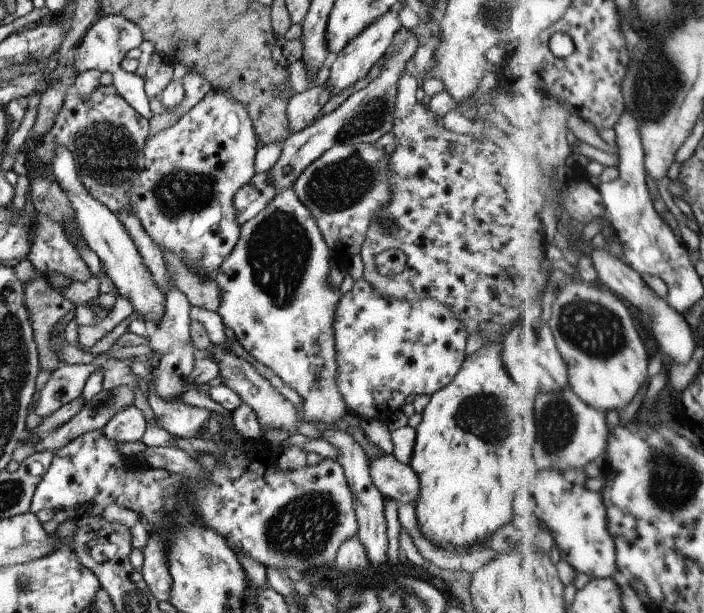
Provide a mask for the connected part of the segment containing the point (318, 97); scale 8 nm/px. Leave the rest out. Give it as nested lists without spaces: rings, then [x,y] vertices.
[[[324,84],[305,92],[294,92],[288,99],[285,110],[286,128],[289,132],[287,136],[307,127],[330,97]]]

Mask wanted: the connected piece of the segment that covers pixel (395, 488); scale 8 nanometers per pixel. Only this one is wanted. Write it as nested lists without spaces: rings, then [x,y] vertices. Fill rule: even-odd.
[[[384,453],[379,458],[367,460],[371,483],[383,499],[395,500],[397,504],[416,502],[418,481],[408,464],[396,462]]]

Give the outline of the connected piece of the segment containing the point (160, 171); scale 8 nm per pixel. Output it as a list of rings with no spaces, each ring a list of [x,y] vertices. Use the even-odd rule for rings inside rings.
[[[211,90],[211,96],[205,96],[189,108],[173,126],[144,139],[138,175],[126,194],[132,214],[151,242],[161,253],[173,254],[182,268],[199,280],[214,279],[217,268],[237,243],[240,226],[235,221],[232,199],[256,174],[254,157],[259,148],[252,122],[242,105],[223,92]]]

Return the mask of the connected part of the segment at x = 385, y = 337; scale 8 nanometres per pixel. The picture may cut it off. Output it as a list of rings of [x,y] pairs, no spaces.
[[[363,278],[355,280],[351,290],[340,296],[332,318],[336,390],[347,412],[364,422],[375,420],[386,425],[408,396],[432,397],[453,380],[466,357],[468,333],[447,307],[429,298],[410,303],[381,295]]]

